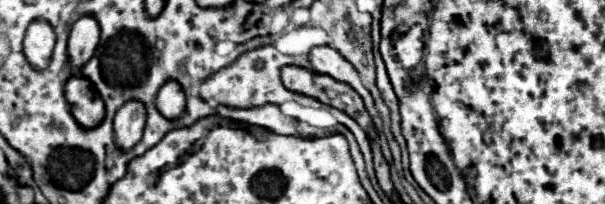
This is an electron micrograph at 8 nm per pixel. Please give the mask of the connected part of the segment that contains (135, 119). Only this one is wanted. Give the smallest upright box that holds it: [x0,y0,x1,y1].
[115,100,147,148]

